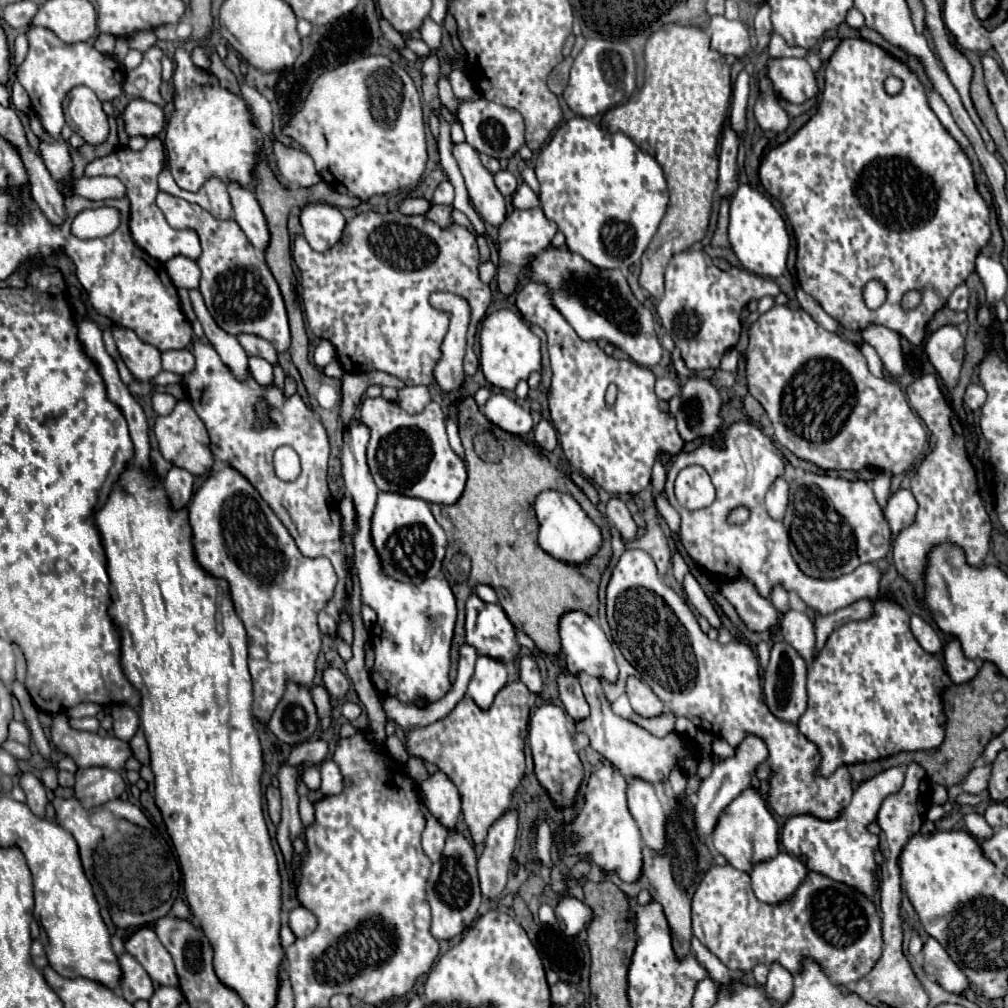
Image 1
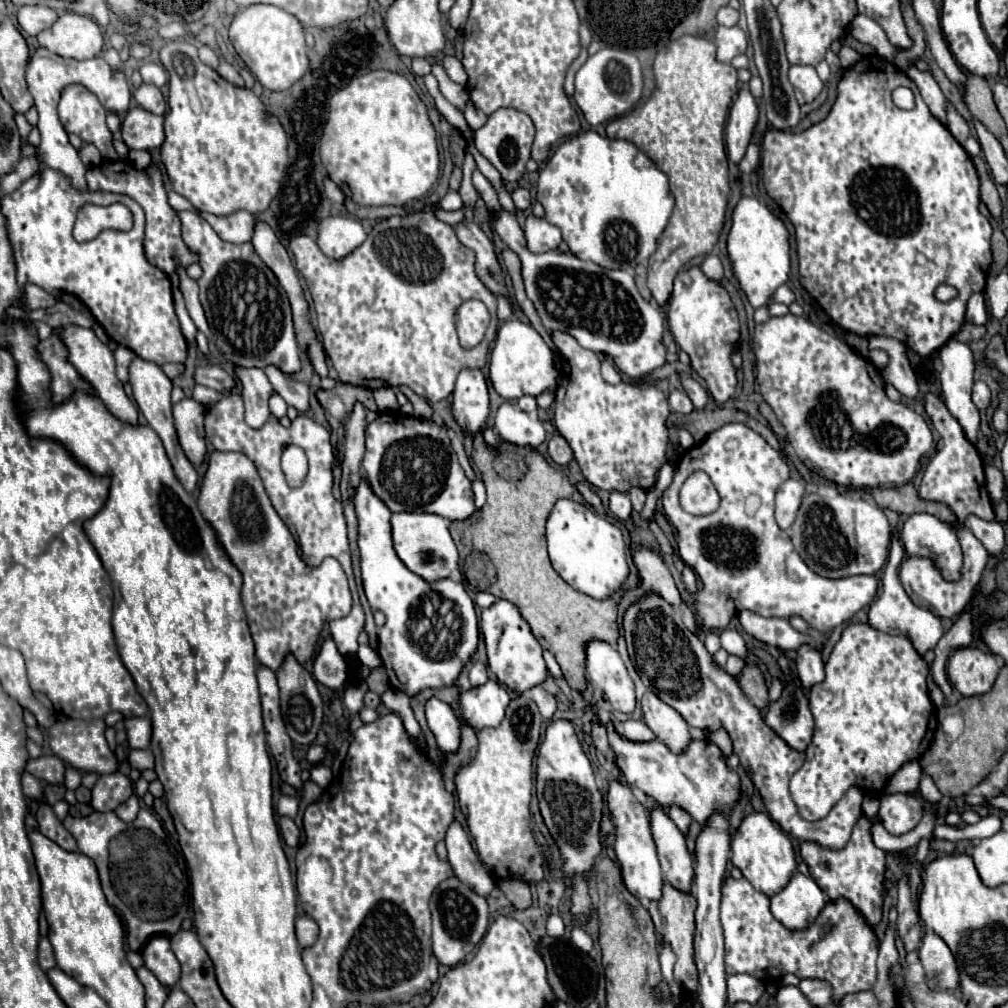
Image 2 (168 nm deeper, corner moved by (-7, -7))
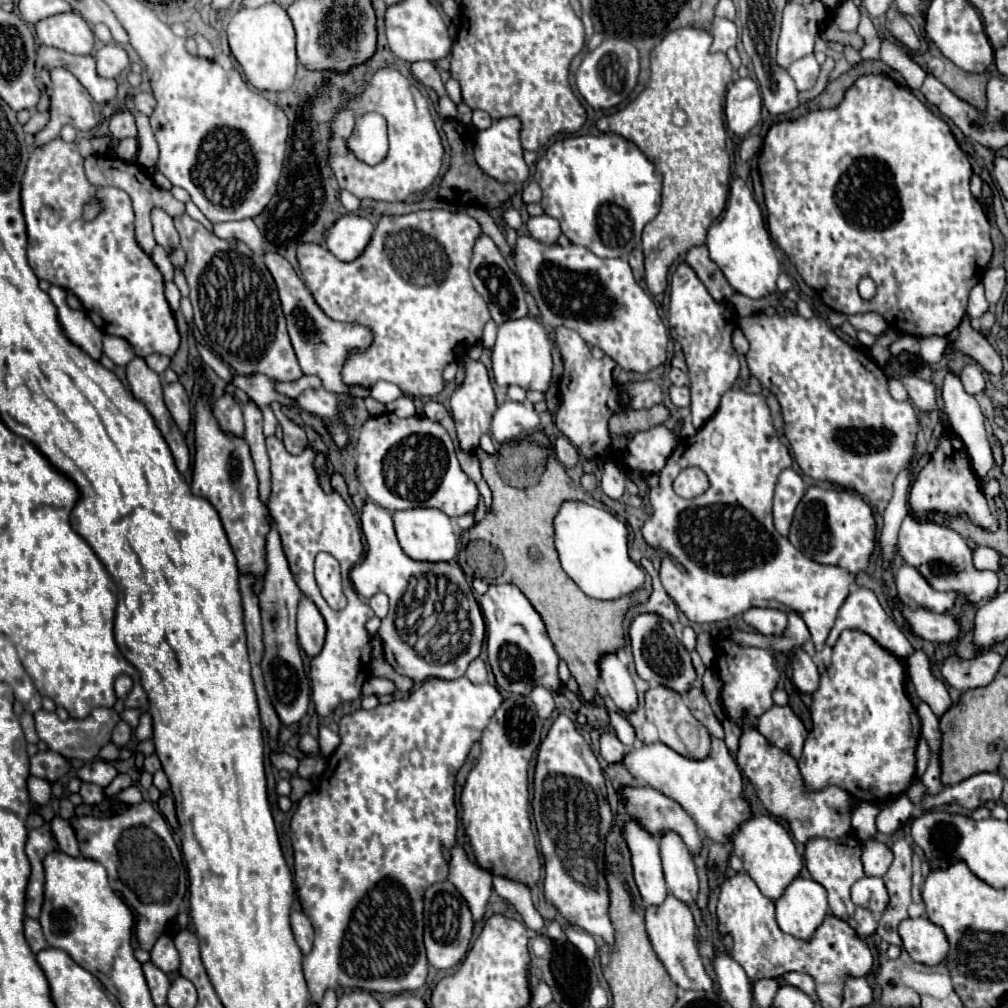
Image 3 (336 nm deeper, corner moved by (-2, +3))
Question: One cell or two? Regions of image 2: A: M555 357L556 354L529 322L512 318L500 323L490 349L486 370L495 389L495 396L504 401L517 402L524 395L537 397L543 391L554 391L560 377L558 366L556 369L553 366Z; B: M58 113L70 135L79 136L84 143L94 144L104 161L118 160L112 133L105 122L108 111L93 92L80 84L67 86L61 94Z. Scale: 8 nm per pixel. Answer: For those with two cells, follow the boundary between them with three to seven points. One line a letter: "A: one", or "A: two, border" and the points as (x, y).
A: one
B: one

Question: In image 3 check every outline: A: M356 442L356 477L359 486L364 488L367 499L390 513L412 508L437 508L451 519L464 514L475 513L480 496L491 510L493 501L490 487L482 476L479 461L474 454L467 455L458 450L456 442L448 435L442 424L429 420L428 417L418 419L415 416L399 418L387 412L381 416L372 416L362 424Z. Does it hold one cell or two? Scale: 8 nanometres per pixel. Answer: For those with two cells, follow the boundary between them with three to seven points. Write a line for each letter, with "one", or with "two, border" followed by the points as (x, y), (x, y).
A: two, border (458, 450), (456, 456), (461, 469), (481, 494)

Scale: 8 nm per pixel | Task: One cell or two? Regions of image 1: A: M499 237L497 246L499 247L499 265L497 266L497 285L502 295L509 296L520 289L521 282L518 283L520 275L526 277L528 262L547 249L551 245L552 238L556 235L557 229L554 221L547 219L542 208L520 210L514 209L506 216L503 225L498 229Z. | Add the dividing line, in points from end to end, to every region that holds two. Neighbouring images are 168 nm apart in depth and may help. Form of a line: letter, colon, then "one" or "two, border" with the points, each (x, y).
A: one

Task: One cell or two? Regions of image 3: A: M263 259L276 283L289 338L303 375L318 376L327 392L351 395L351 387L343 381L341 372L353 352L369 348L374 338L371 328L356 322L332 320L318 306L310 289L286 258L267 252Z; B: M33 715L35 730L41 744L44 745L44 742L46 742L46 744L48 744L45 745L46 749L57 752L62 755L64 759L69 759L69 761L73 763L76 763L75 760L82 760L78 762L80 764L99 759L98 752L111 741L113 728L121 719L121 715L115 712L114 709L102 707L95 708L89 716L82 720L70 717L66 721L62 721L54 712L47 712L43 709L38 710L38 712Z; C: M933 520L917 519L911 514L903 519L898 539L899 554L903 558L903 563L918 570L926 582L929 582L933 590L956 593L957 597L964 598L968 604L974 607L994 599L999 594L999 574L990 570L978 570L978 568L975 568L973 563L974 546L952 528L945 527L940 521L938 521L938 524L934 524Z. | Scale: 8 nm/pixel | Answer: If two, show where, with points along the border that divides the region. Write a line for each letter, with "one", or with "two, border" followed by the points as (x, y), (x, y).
A: one
B: one
C: one

